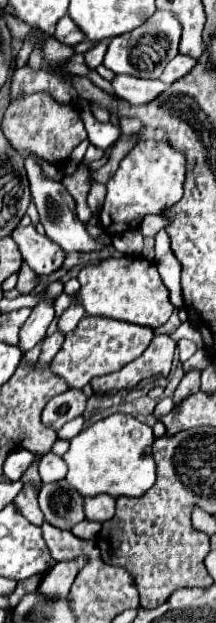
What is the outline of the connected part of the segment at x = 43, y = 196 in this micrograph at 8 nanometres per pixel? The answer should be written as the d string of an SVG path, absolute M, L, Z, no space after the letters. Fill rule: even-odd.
M29 155L25 157L25 169L27 169L29 183L31 183L33 203L35 203L37 211L39 211L39 219L41 219L41 225L45 227L45 235L51 241L57 241L63 251L95 251L95 249L101 249L103 245L111 243L111 239L107 235L99 235L97 239L93 239L93 237L87 235L85 225L79 221L79 217L75 217L73 197L67 193L67 189L59 181L43 177L39 165Z

